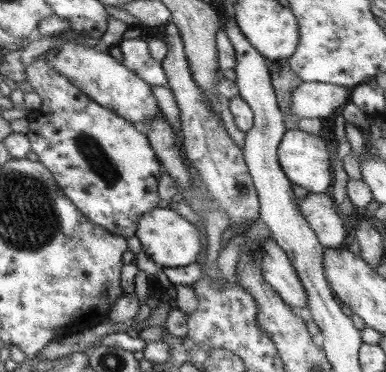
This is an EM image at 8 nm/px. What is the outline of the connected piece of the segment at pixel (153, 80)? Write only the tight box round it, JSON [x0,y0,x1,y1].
[119,39,168,87]

